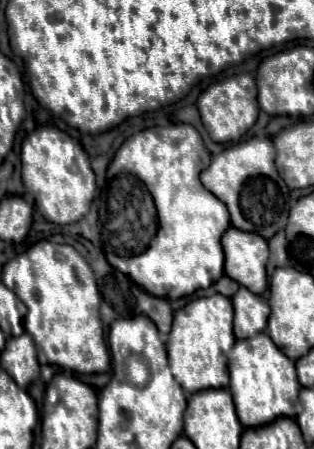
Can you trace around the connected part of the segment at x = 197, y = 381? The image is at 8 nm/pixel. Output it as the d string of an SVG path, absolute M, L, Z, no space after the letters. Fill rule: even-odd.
M223 294L197 298L175 312L173 328L167 336L167 358L175 380L189 392L205 388L227 388L227 354L235 344L233 306Z

